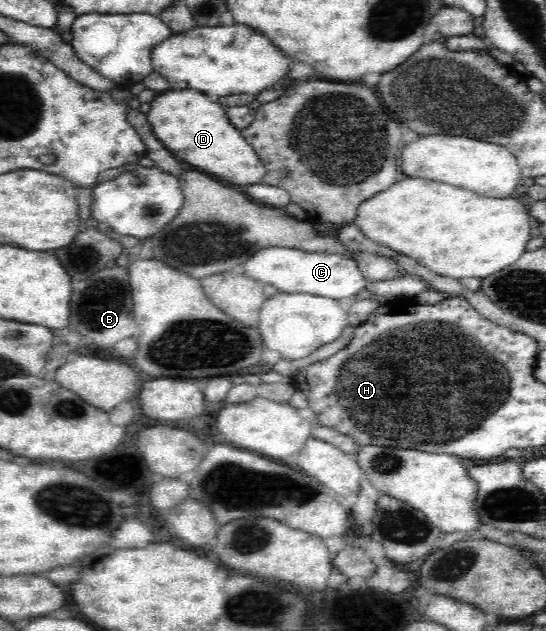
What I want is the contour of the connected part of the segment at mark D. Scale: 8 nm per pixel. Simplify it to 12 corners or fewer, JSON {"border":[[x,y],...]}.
{"border":[[193,90],[146,114],[169,151],[233,185],[263,184],[260,155]]}

